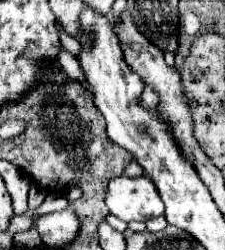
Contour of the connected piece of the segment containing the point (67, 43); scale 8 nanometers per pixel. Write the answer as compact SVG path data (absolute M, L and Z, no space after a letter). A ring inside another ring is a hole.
M57 20L55 21L56 27L60 32L60 40L63 48L65 48L68 52L73 54L74 56L77 56L79 52L81 51L81 45L77 41L77 39L67 35L61 28L61 26L58 24Z

